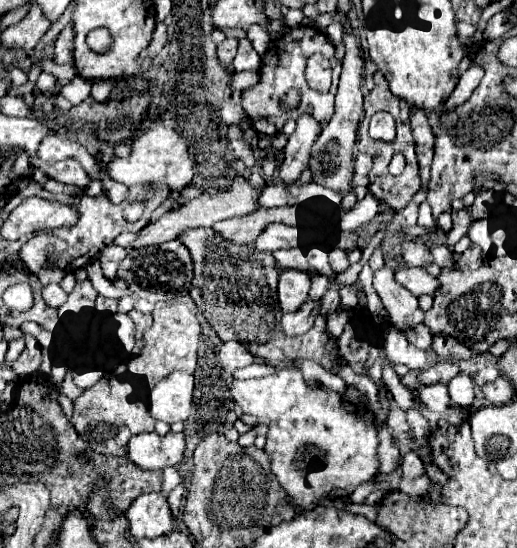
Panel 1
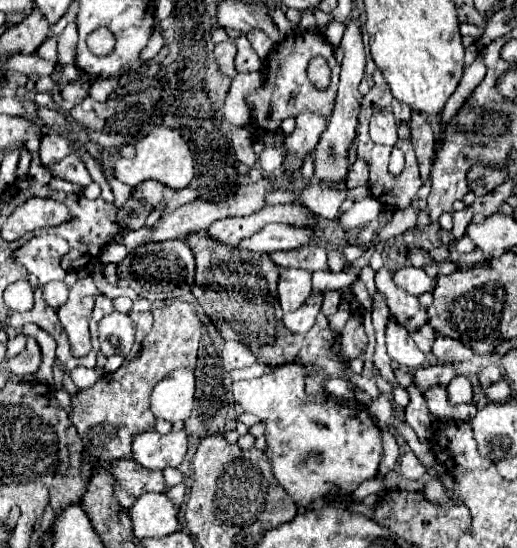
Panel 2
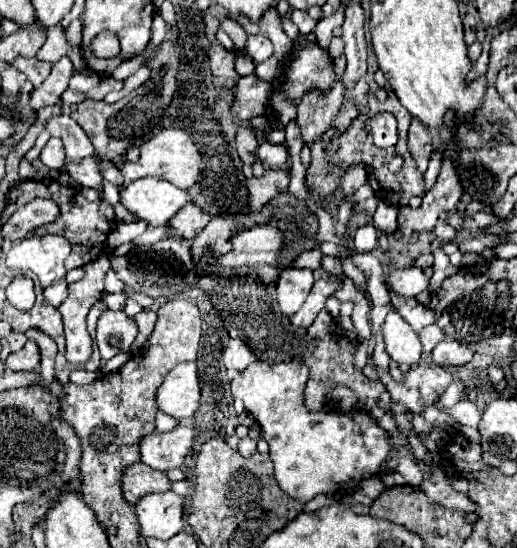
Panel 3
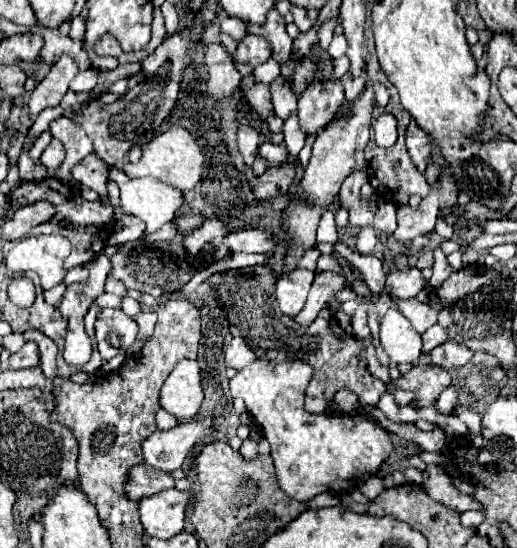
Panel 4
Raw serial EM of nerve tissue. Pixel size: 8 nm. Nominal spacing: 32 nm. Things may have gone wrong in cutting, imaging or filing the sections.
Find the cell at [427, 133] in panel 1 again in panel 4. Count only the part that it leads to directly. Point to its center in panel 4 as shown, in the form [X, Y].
[419, 144]

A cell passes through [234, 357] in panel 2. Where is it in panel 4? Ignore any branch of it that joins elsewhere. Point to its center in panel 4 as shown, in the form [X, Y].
[239, 354]

